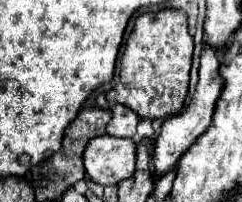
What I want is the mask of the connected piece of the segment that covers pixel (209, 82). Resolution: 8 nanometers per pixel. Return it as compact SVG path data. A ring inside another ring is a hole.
M204 44L204 50L202 50L202 58L200 58L200 80L198 80L198 86L196 86L196 92L192 96L192 102L188 104L188 108L184 112L180 112L178 116L172 116L168 118L164 124L162 124L162 132L160 136L156 138L156 144L154 144L154 158L152 158L152 168L156 174L166 174L170 172L176 162L180 160L180 156L194 144L194 140L210 126L210 120L212 120L212 114L214 114L214 106L218 102L218 96L222 92L222 76L218 74L218 66L220 66L220 58L222 54L214 54L214 50L210 50L210 46Z

